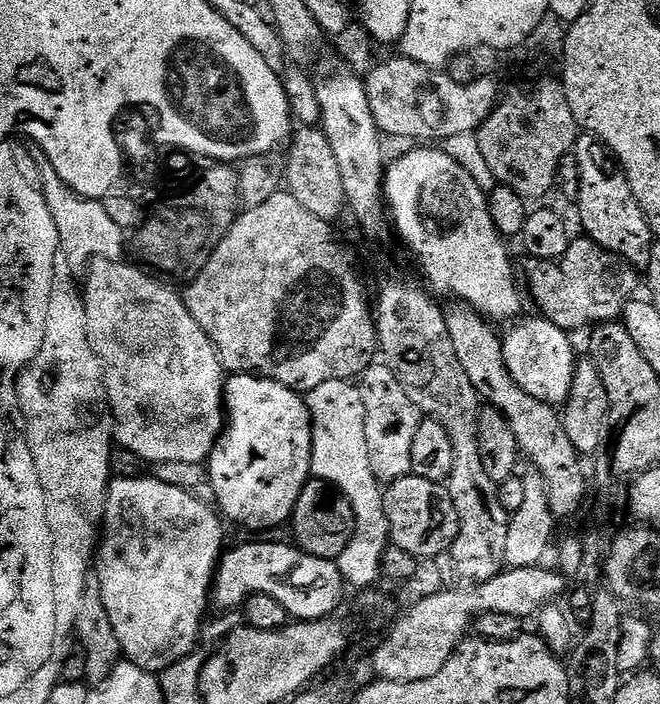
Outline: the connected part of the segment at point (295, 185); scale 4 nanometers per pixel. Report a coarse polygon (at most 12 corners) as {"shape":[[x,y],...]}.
{"shape":[[300,126],[283,161],[286,191],[332,222],[345,211],[323,128]]}

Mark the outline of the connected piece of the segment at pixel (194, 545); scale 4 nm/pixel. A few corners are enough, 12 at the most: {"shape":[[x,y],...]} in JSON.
{"shape":[[152,474],[109,483],[94,571],[121,653],[195,649],[221,517]]}

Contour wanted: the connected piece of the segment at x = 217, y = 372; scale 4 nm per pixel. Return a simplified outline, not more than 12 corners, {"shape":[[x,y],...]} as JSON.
{"shape":[[147,271],[82,295],[115,443],[204,464],[226,427],[215,346]]}

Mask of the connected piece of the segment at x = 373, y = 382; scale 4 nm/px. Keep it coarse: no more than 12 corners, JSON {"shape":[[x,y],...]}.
{"shape":[[386,362],[361,373],[366,446],[382,484],[412,472],[422,414]]}

